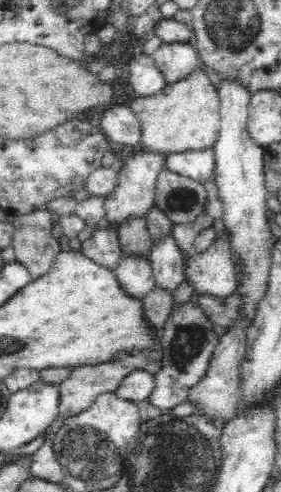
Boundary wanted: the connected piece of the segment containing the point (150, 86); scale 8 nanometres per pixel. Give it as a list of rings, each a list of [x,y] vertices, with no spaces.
[[[135,49],[133,58],[128,61],[129,77],[126,80],[133,88],[134,94],[140,97],[149,97],[160,93],[165,85],[165,78],[154,59]]]

